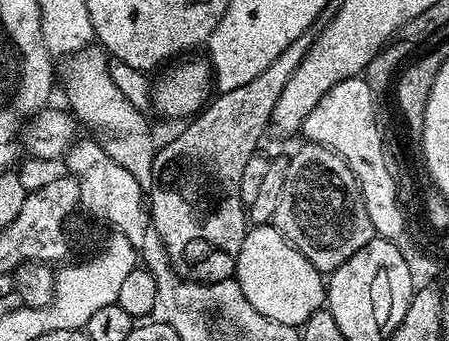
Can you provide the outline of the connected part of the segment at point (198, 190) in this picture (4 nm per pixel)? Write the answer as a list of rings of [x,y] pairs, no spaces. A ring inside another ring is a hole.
[[[314,25],[310,26],[301,36],[297,36],[297,40],[293,40],[293,44],[289,44],[289,48],[285,48],[285,52],[281,52],[281,56],[277,56],[277,60],[273,60],[273,64],[269,64],[269,68],[265,68],[265,72],[261,72],[261,76],[257,76],[257,80],[249,80],[249,84],[244,84],[241,88],[233,88],[233,92],[216,93],[208,101],[207,105],[190,119],[188,128],[185,129],[185,132],[181,136],[177,137],[177,140],[160,145],[156,149],[152,166],[152,186],[149,191],[151,222],[157,228],[157,236],[161,236],[163,247],[167,253],[167,259],[171,262],[171,269],[179,277],[186,278],[192,282],[226,282],[234,275],[237,255],[241,253],[241,244],[245,244],[245,236],[249,229],[247,211],[241,200],[241,172],[245,172],[245,164],[249,164],[249,160],[260,149],[259,141],[262,140],[263,133],[269,130],[273,108],[277,104],[277,100],[281,100],[281,92],[285,88],[285,84],[291,79],[293,72],[299,67],[301,60],[307,55],[315,39],[318,38],[319,31],[320,27]]]

